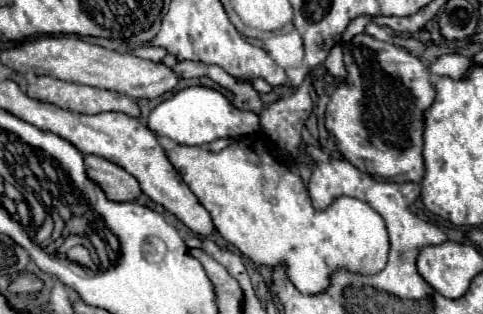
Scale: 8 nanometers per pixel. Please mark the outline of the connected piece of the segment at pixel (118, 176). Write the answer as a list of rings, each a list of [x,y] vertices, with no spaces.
[[[85,156],[85,172],[113,202],[133,202],[141,194],[139,182],[129,172],[101,156]]]

